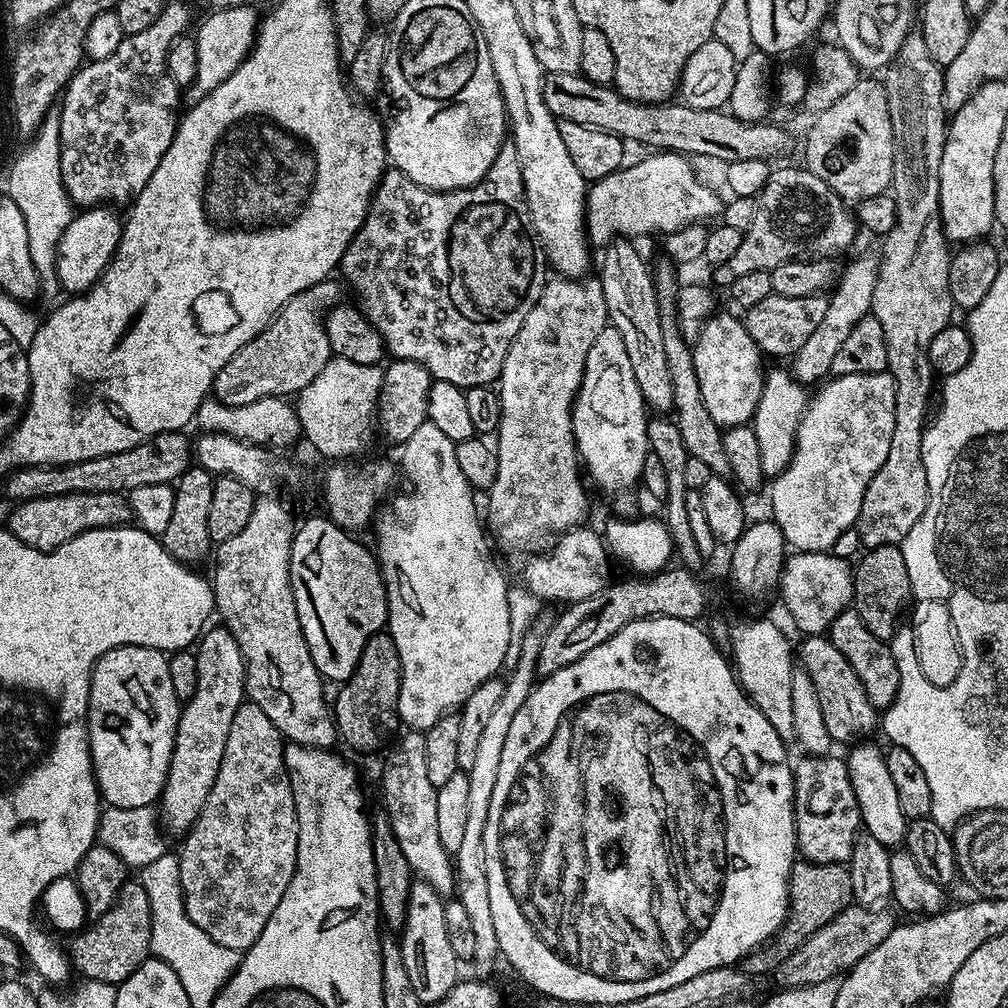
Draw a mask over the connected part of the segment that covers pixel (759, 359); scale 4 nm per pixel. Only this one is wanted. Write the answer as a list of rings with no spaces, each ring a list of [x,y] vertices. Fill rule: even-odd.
[[[723,310],[717,311],[704,323],[704,329],[692,344],[692,353],[694,370],[698,370],[702,402],[706,402],[710,418],[714,418],[714,422],[722,430],[749,423],[756,415],[762,398],[766,360],[754,338],[750,338],[743,319]]]

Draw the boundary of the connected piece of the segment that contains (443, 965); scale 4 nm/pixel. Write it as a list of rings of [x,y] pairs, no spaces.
[[[413,879],[410,890],[410,902],[406,910],[406,922],[399,935],[402,962],[406,962],[406,970],[410,973],[410,982],[414,986],[414,994],[418,994],[421,1005],[430,1006],[450,990],[454,990],[457,980],[461,979],[461,961],[457,960],[454,949],[446,934],[446,914],[444,913],[445,897],[439,896],[425,880]]]

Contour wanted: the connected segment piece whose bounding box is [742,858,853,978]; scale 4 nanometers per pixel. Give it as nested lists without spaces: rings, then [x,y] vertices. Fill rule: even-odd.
[[[803,858],[797,859],[792,865],[792,873],[788,879],[788,916],[784,924],[769,940],[765,940],[760,947],[748,953],[742,961],[742,967],[749,976],[759,978],[767,972],[783,969],[786,958],[810,938],[826,922],[833,920],[844,908],[853,903],[850,874],[842,864],[812,864]]]

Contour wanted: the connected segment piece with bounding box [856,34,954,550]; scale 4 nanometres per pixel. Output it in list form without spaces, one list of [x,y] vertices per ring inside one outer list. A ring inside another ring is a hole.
[[[910,34],[896,57],[883,69],[882,83],[894,130],[890,194],[898,206],[898,222],[882,240],[884,256],[880,260],[880,280],[874,286],[871,315],[882,322],[882,334],[886,334],[887,371],[894,378],[896,393],[890,454],[886,454],[886,462],[882,462],[866,488],[856,523],[861,547],[866,550],[901,545],[926,510],[929,486],[922,462],[922,438],[934,381],[928,351],[938,330],[954,320],[950,241],[944,235],[940,217],[938,182],[946,135],[946,113],[941,98],[944,74],[941,65],[930,58],[926,42],[922,42],[919,34]]]

